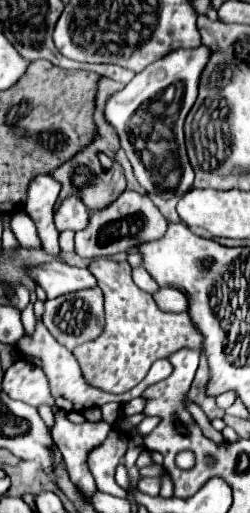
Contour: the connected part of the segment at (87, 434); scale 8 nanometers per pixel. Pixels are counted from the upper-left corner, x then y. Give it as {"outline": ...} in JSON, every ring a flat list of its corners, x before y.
{"outline":[[58,410,54,414,54,426,52,426,52,438,56,440,68,474,72,478,72,482,86,494,86,496,94,496,96,494,96,482,88,470,86,464,86,454,88,448,94,448,96,444,102,444,108,436,108,432,112,430,112,424,100,420,100,422,84,422,80,426,76,426,74,422,68,420,66,412]]}

